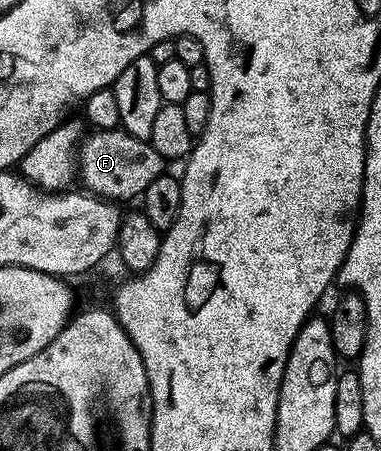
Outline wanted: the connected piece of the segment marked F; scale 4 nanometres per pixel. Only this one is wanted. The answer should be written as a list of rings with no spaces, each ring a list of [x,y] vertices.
[[[97,129],[81,140],[78,150],[78,181],[87,192],[113,203],[139,198],[165,172],[166,162],[148,142],[123,129]]]

